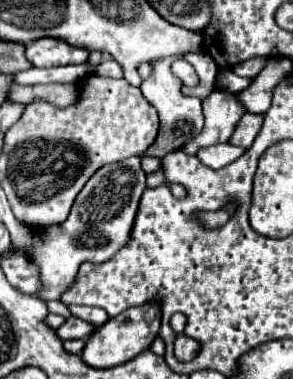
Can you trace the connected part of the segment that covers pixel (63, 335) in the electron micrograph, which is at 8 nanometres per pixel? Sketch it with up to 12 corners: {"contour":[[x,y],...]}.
{"contour":[[70,317],[56,329],[62,341],[84,339],[94,327],[90,323]]}

